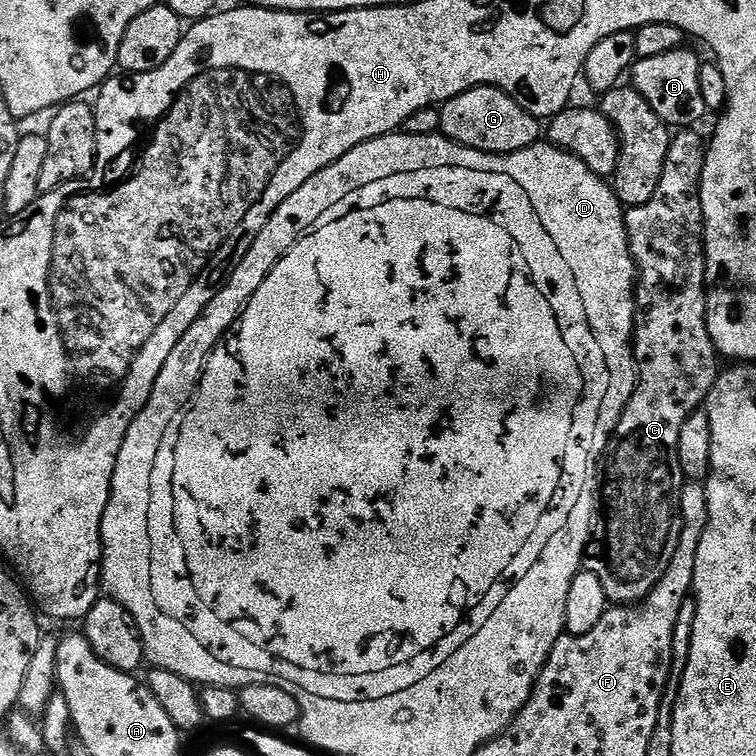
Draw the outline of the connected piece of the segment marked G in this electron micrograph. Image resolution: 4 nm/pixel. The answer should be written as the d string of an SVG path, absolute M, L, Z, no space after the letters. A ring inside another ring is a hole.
M471 88L442 105L440 132L463 148L509 156L511 152L526 150L537 143L542 136L542 124L537 117L522 110L522 106L518 106L518 102L514 102L514 98L501 88Z

